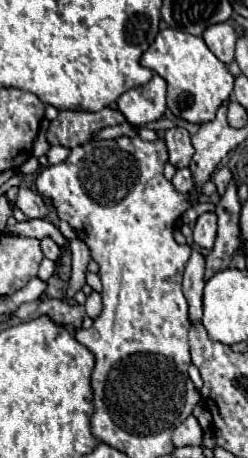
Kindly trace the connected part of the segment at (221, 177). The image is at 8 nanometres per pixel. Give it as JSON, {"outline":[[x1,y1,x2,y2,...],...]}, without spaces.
{"outline":[[221,168,221,170,217,170,217,172,213,174,213,178,211,178,211,180,215,182,217,192,219,192,219,194,223,194,223,192,225,192,227,182,231,180,231,170,229,170,229,168]]}

